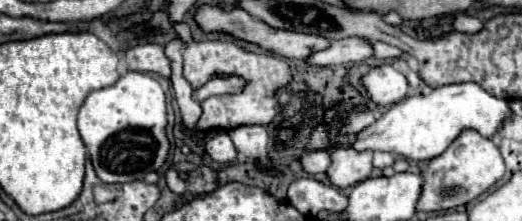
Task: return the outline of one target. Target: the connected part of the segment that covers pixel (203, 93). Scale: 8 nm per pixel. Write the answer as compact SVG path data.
M213 76L209 82L193 90L193 100L203 102L211 96L225 96L225 94L239 94L247 86L247 80L241 76Z

